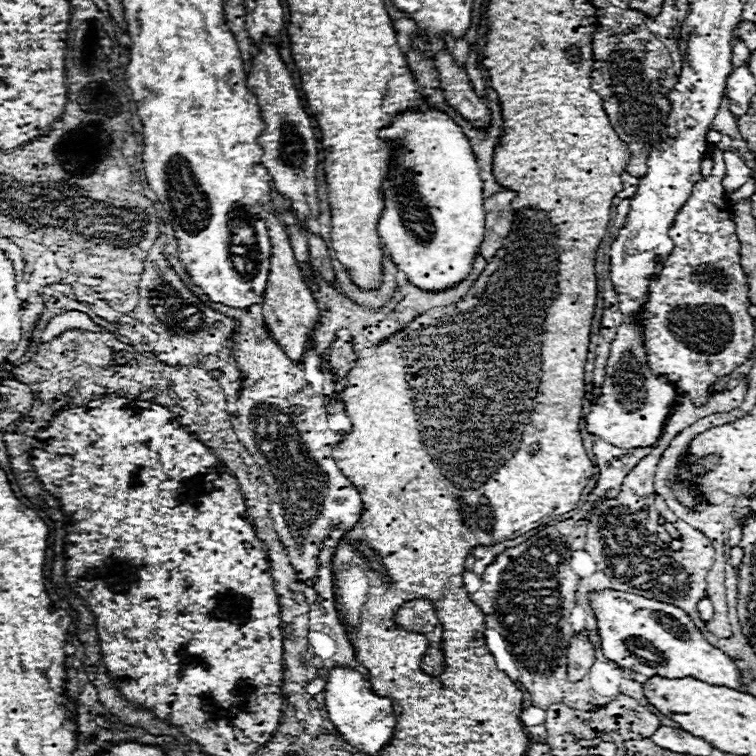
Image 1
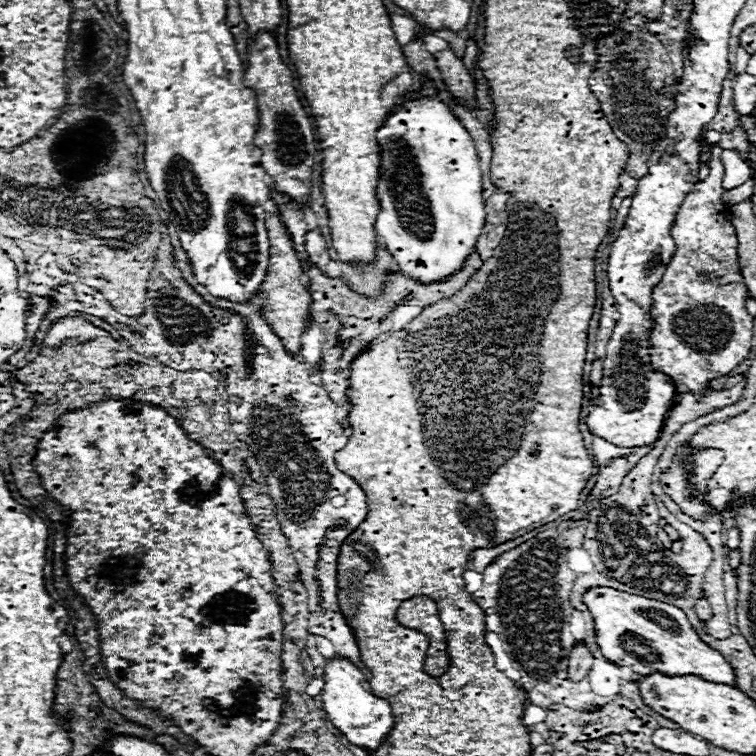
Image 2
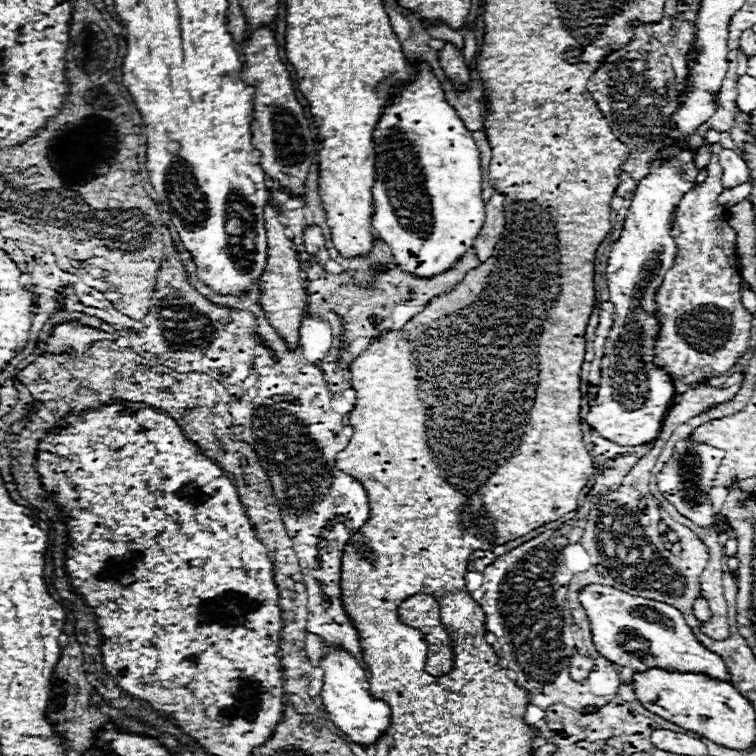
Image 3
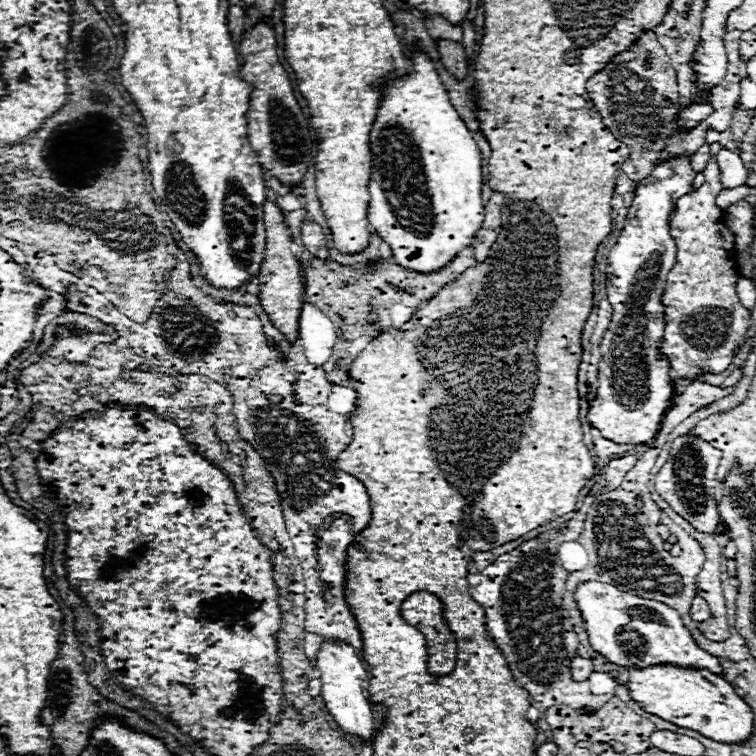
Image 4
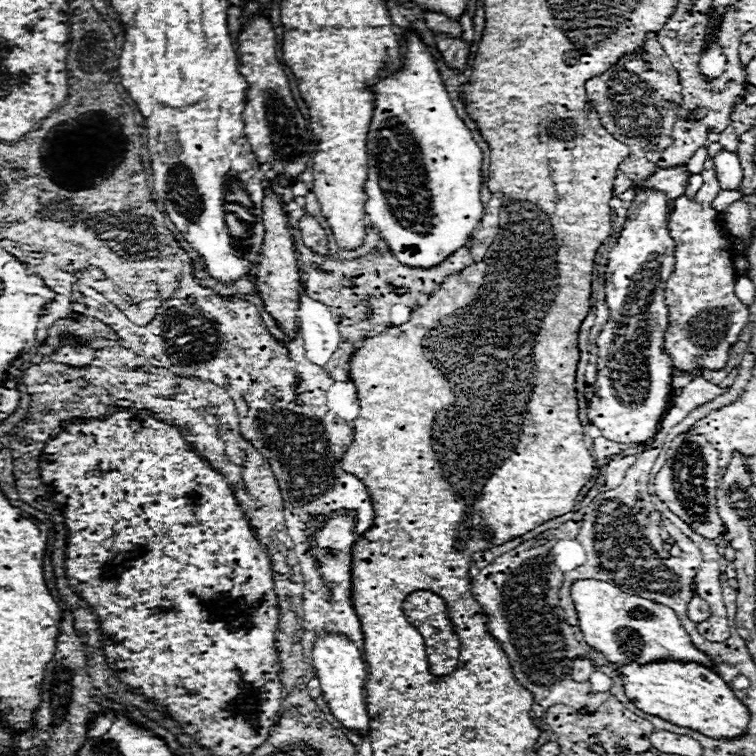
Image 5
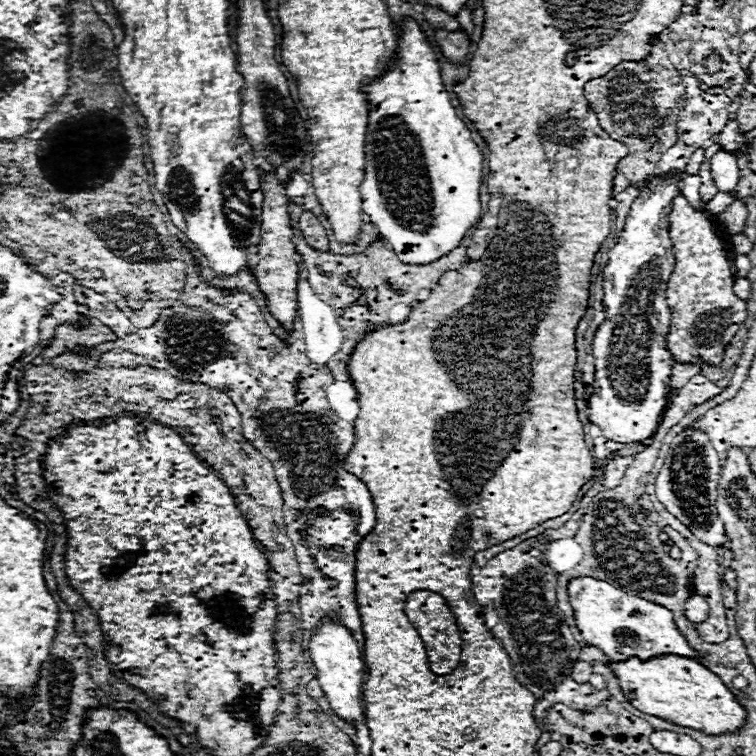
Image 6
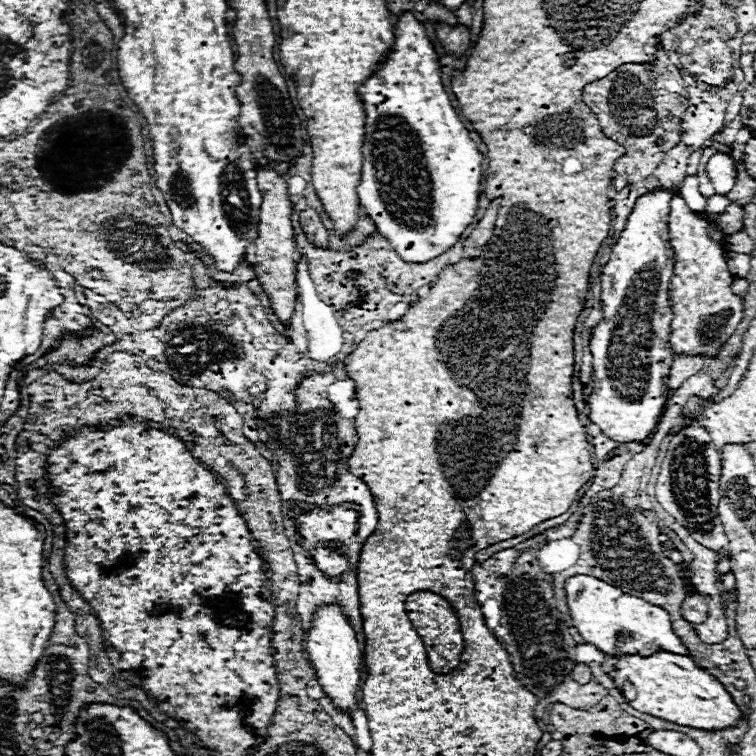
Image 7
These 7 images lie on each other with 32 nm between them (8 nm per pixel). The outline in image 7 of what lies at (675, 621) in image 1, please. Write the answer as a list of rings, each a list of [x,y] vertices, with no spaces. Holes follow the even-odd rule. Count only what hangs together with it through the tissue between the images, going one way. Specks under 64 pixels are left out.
[[[572,576],[566,580],[564,588],[574,626],[582,634],[584,642],[594,644],[598,650],[610,656],[626,656],[626,654],[650,656],[658,650],[690,656],[690,650],[676,636],[670,622],[670,614],[664,608],[648,604],[642,598],[630,596],[620,588],[602,582],[594,576]]]

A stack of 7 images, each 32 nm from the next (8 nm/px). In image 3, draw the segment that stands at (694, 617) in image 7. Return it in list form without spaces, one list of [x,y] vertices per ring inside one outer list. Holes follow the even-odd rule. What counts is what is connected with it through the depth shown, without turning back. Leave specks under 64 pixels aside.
[[[704,598],[694,600],[694,614],[696,614],[696,618],[698,618],[700,622],[702,622],[702,620],[710,620],[712,612],[710,612],[710,606],[708,606],[708,602],[706,602]]]

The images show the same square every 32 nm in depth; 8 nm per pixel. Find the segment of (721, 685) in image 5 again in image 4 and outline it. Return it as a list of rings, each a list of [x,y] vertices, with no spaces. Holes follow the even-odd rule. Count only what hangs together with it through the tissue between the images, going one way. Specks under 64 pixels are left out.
[[[648,666],[644,670],[632,668],[628,678],[632,698],[650,714],[660,716],[680,728],[694,730],[710,740],[722,744],[740,744],[754,734],[754,712],[736,694],[736,690],[722,678],[708,670],[682,670],[676,666]]]

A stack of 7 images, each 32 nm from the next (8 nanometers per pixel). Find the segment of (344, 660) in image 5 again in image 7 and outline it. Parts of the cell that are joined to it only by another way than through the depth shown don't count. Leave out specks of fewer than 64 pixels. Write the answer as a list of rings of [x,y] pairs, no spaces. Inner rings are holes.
[[[326,606],[316,612],[310,636],[306,640],[306,650],[310,654],[310,662],[316,668],[316,678],[322,680],[322,688],[332,700],[334,708],[342,714],[352,716],[358,710],[356,692],[362,684],[362,650],[358,646],[354,630],[346,624],[338,606]]]

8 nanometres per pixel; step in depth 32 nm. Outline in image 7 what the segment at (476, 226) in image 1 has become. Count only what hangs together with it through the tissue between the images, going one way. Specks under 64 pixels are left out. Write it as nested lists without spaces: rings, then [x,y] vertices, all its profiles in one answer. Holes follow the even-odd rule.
[[[402,14],[394,26],[394,36],[396,36],[396,44],[394,44],[392,54],[384,62],[384,66],[364,86],[360,86],[360,96],[366,106],[366,134],[364,134],[364,148],[362,148],[364,166],[362,166],[362,180],[358,186],[358,196],[360,196],[360,204],[366,212],[366,216],[370,216],[370,220],[376,224],[376,230],[386,240],[390,240],[390,246],[394,248],[394,252],[398,252],[398,256],[402,256],[402,260],[428,262],[428,260],[440,256],[442,252],[446,252],[450,246],[454,246],[460,240],[460,234],[466,230],[466,226],[472,224],[472,220],[478,212],[478,196],[480,196],[480,184],[482,184],[482,154],[478,152],[476,144],[470,140],[470,132],[464,128],[462,120],[458,118],[458,114],[448,98],[448,92],[442,86],[438,54],[436,54],[432,42],[428,40],[424,26],[412,14]]]

